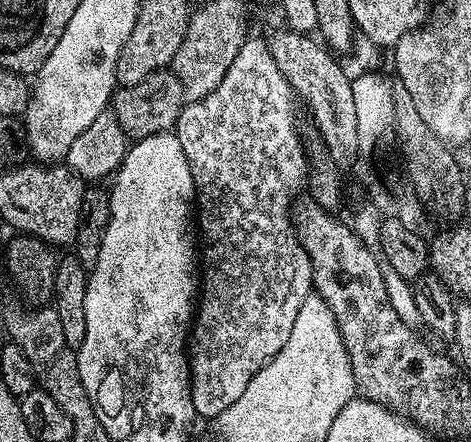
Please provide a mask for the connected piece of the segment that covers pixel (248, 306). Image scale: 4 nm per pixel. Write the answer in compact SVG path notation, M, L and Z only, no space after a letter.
M248 38L241 46L241 50L233 58L233 66L221 78L221 86L213 90L213 94L205 94L205 98L190 101L184 107L173 129L175 137L181 142L181 150L185 150L185 158L189 162L189 170L193 174L195 183L195 200L197 201L197 228L201 233L201 295L197 300L197 311L193 317L193 327L189 332L189 363L191 366L191 397L195 407L196 417L211 416L218 418L241 394L245 394L245 386L253 382L253 378L274 356L285 346L289 334L293 330L293 322L297 322L297 314L301 310L301 302L305 302L307 296L312 295L311 263L309 254L299 241L299 235L295 233L293 223L293 207L291 208L291 196L287 188L299 184L308 179L309 160L307 164L307 152L303 149L303 140L295 129L295 102L296 97L285 75L281 74L274 62L273 55L268 48L266 39L255 40Z

